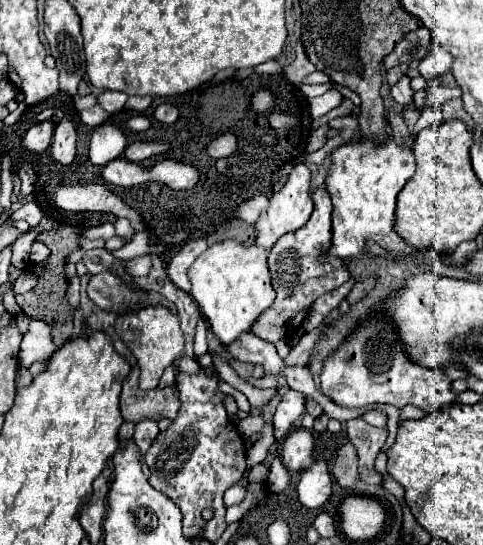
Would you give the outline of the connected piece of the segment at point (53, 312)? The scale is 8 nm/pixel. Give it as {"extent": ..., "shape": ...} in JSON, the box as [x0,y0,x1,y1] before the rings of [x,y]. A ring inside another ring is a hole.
{"extent":[16,226,78,346],"shape":[[[60,226],[58,230],[58,244],[56,244],[56,250],[54,254],[48,256],[48,260],[40,262],[40,264],[28,264],[26,270],[36,274],[38,276],[38,284],[24,292],[24,294],[16,294],[16,302],[20,304],[22,312],[28,314],[30,318],[38,318],[38,320],[44,320],[50,330],[52,330],[52,338],[54,338],[54,344],[56,346],[62,346],[74,332],[74,324],[72,324],[72,308],[66,304],[66,298],[64,298],[64,292],[68,288],[68,280],[64,276],[64,264],[66,264],[66,258],[70,252],[74,252],[78,248],[78,236],[76,232],[70,228],[70,226]]]}

